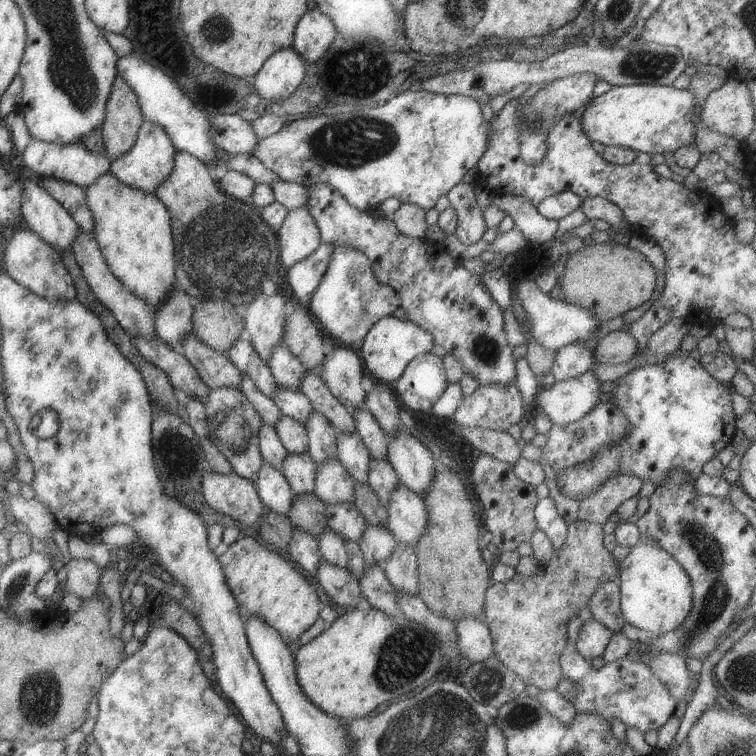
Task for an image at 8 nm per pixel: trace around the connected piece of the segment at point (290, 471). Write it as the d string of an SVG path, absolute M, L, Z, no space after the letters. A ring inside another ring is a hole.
M289 454L281 464L281 474L295 495L311 494L315 486L317 465L308 454Z

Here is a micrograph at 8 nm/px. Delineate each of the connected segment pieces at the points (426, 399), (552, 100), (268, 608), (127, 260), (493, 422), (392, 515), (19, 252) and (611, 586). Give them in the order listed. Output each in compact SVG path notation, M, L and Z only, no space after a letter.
M429 352L412 358L403 369L401 376L390 385L395 388L394 394L403 408L411 408L413 412L429 412L433 403L445 392L448 383L442 359Z
M579 73L571 74L567 77L554 80L539 88L532 98L529 98L519 110L519 130L517 132L517 141L519 142L519 156L523 158L525 164L539 164L545 156L545 136L549 128L559 120L559 116L565 116L567 112L579 113L582 108L591 102L591 91L595 86L597 74Z
M239 536L225 552L217 556L225 584L238 606L242 619L259 616L269 624L288 646L301 636L319 616L321 604L313 586L291 566L291 560L280 552L269 552L267 546L251 537Z
M108 172L101 174L95 184L84 188L84 192L87 208L93 218L94 239L111 274L157 312L157 308L167 300L169 292L178 286L167 208L154 194L125 186Z
M515 382L513 384L479 384L471 394L463 397L461 404L457 406L453 413L454 425L463 428L485 428L494 431L506 431L512 424L524 422L523 401Z
M399 483L386 504L387 530L399 544L415 548L427 530L427 512L421 496Z
M23 225L6 233L7 244L3 248L3 266L17 284L45 300L76 299L73 279L69 276L60 254L57 254L42 238L31 232L27 226Z
M617 580L599 584L591 594L588 607L593 619L603 624L609 632L619 632L625 624L620 610L620 588Z

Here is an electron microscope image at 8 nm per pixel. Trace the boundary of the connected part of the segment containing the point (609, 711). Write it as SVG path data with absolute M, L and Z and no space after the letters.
M567 641L567 646L559 656L559 666L561 676L577 686L577 694L572 699L576 713L597 714L608 723L611 718L617 718L625 728L637 728L641 734L645 734L647 730L657 730L663 726L675 711L677 701L651 672L651 668L627 656L606 662L599 670L595 670L577 652L573 642Z

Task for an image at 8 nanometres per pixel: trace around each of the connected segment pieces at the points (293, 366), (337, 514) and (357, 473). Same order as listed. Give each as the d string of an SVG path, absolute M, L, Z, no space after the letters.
M283 344L271 350L267 366L279 388L289 388L289 390L301 388L301 378L305 376L306 368Z
M326 504L327 527L343 540L353 540L359 544L363 532L368 527L365 519L354 504Z
M337 431L335 446L337 459L347 470L349 476L355 483L365 484L367 472L369 472L369 462L372 458L359 435Z

